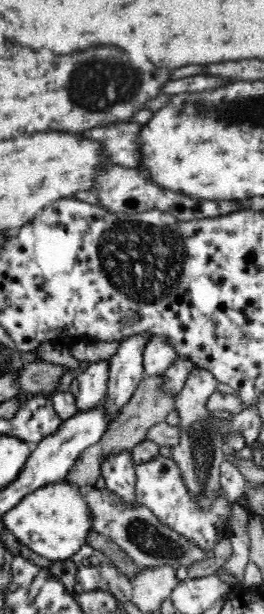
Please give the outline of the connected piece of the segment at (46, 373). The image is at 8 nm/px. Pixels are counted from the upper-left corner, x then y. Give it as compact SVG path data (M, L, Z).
M30 362L24 364L22 370L16 374L20 394L42 394L42 392L54 392L62 380L62 372L66 368L54 366L48 362Z

